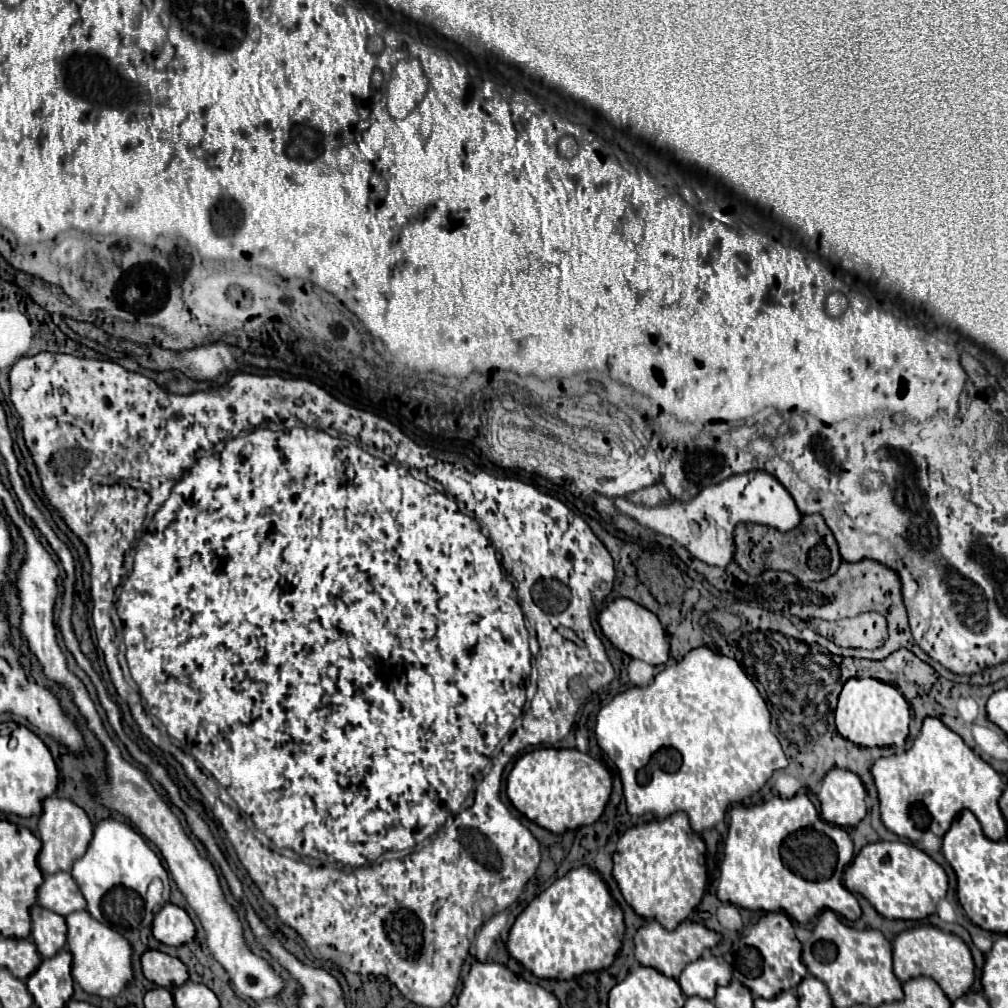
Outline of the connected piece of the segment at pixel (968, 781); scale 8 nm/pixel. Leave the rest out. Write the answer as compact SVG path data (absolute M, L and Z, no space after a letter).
M927 716L911 748L887 758L877 758L871 766L871 774L879 794L881 822L897 836L909 838L913 842L919 842L925 830L931 830L935 836L943 836L957 812L971 810L981 822L983 834L989 840L1005 838L1007 824L997 804L1005 788L1001 774L995 772L993 766L989 766L983 758L979 758L963 742L963 738L939 718Z

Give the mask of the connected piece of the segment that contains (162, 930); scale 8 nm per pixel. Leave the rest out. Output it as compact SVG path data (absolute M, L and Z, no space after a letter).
M167 902L153 918L151 926L153 936L167 944L167 946L181 946L195 938L195 926L189 918L189 914L171 902Z

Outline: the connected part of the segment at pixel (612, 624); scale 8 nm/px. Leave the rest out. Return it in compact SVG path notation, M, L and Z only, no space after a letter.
M617 598L599 612L597 624L601 626L601 632L609 638L609 642L615 648L619 648L621 652L625 652L627 656L643 660L653 666L667 662L667 658L669 658L667 634L665 634L661 622L657 620L657 616L653 612L649 612L647 608L643 608L641 604L637 604L629 598Z

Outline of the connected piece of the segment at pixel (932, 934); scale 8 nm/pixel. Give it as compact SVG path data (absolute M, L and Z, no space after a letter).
M929 924L903 930L893 938L893 972L901 982L915 976L933 978L949 1000L957 1000L969 992L975 980L975 964L967 944L959 936L943 932L941 928Z

